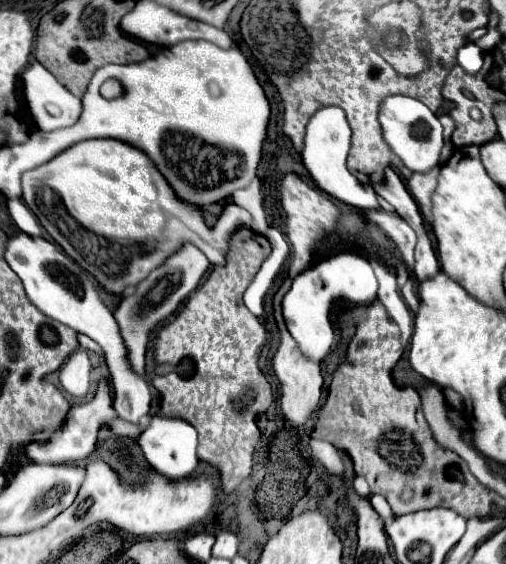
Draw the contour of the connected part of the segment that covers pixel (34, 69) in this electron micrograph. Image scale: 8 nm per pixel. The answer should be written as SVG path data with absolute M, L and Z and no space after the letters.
M31 62L23 74L23 96L25 96L33 122L43 132L73 126L81 114L81 100L73 96L65 86L61 86L57 78L47 68L43 68L39 62Z

